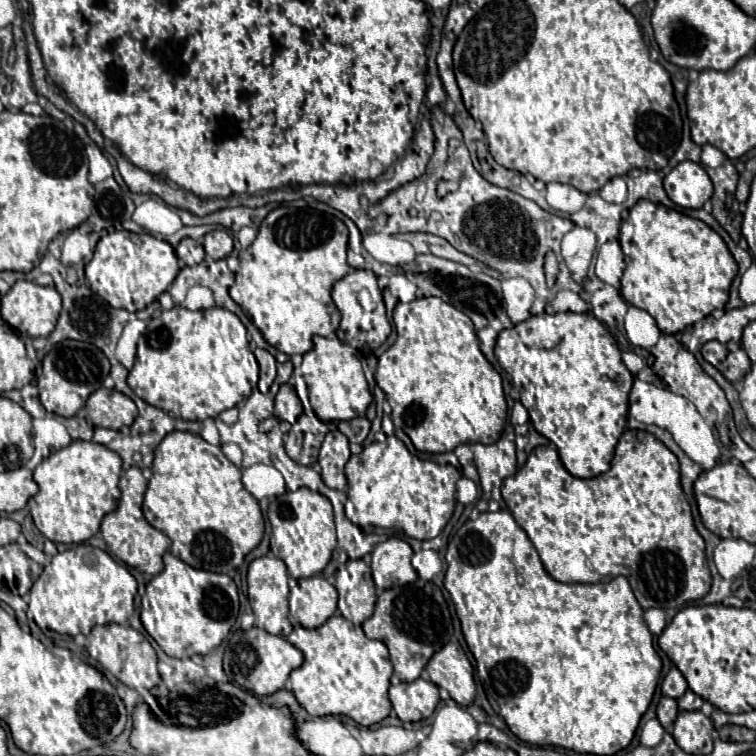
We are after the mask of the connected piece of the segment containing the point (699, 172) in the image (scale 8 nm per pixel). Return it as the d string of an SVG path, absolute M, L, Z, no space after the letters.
M680 162L666 178L664 190L668 198L682 208L702 208L712 196L712 180L704 166L696 162Z

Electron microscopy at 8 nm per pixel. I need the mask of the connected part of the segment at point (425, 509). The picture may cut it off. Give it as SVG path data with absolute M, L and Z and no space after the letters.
M390 436L386 442L372 442L358 456L352 456L346 464L348 482L347 501L344 506L346 517L363 531L374 526L375 534L397 535L397 530L405 537L418 540L436 538L446 522L450 520L456 506L456 482L460 480L460 472L450 464L436 464L432 460L422 460L408 452L404 442L396 436Z

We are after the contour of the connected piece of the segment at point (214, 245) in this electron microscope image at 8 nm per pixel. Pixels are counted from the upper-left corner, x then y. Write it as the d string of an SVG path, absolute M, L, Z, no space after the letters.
M218 228L218 230L212 230L212 232L208 232L204 236L202 246L204 246L204 250L206 250L206 254L210 258L220 260L220 258L230 256L230 252L232 252L232 236L226 230Z

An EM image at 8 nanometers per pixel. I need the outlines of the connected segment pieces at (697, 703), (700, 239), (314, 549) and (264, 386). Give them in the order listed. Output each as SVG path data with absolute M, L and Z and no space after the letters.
M686 690L686 692L678 698L680 710L700 710L702 704L704 704L704 700L702 700L698 694L694 694L692 690Z
M640 200L630 208L628 220L622 222L618 242L626 262L620 292L628 304L646 310L656 320L662 334L678 334L694 322L706 318L712 310L724 310L730 284L738 272L738 264L724 240L702 220L684 216L672 208L666 208L664 204Z
M298 488L296 492L288 490L270 502L268 520L272 526L270 550L284 560L292 578L308 578L324 570L336 548L336 526L328 498L310 488Z
M256 348L254 356L256 356L258 364L260 364L260 382L258 382L258 388L260 388L262 394L268 394L268 390L270 390L274 378L276 378L276 360L264 348Z

